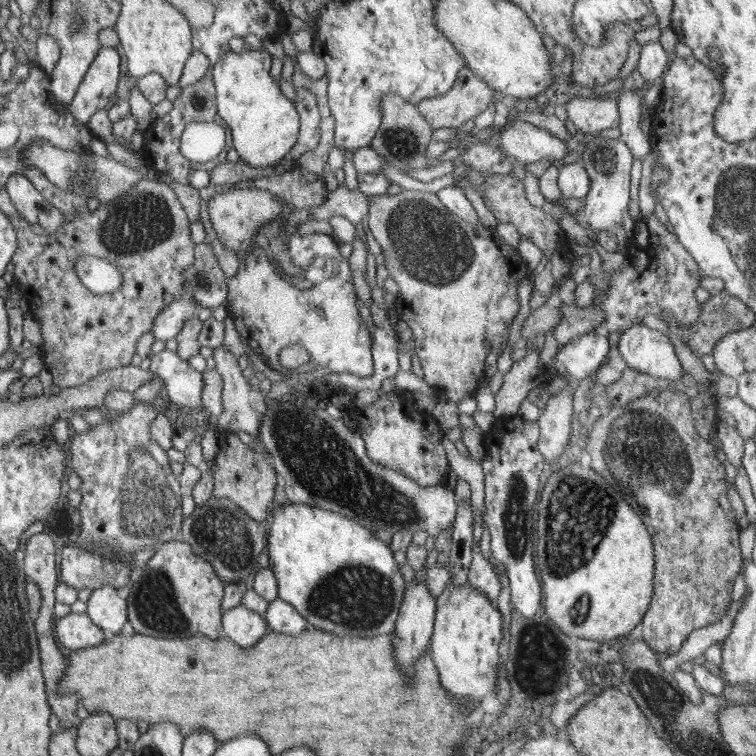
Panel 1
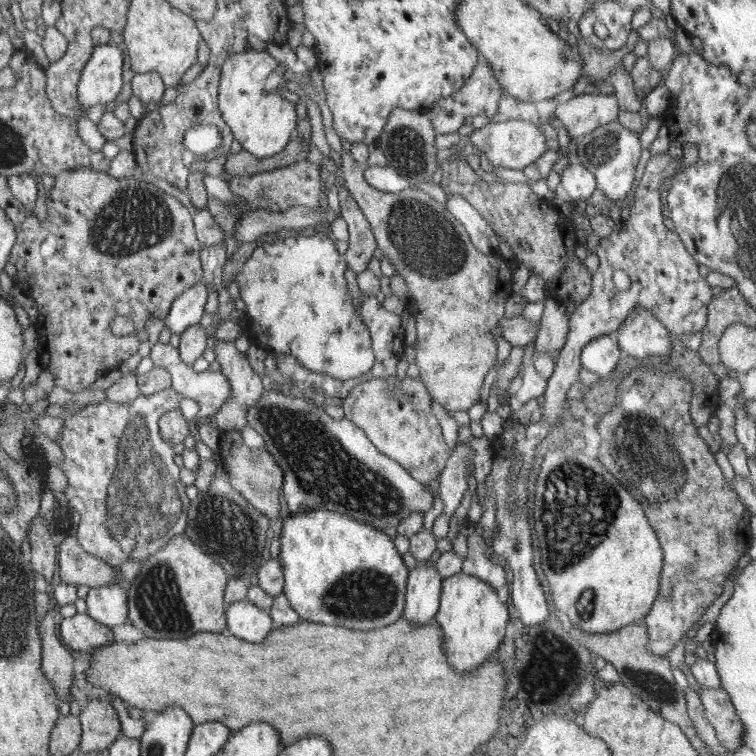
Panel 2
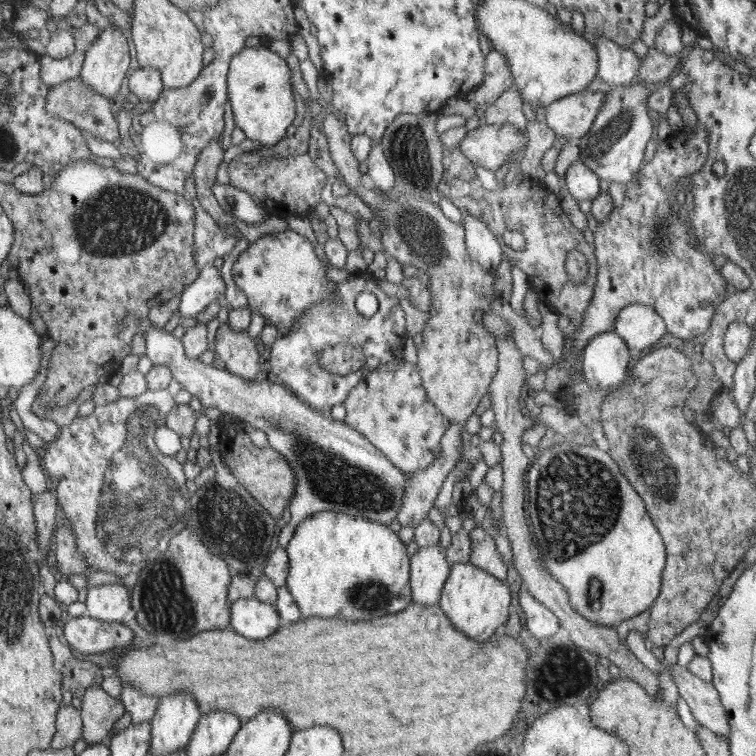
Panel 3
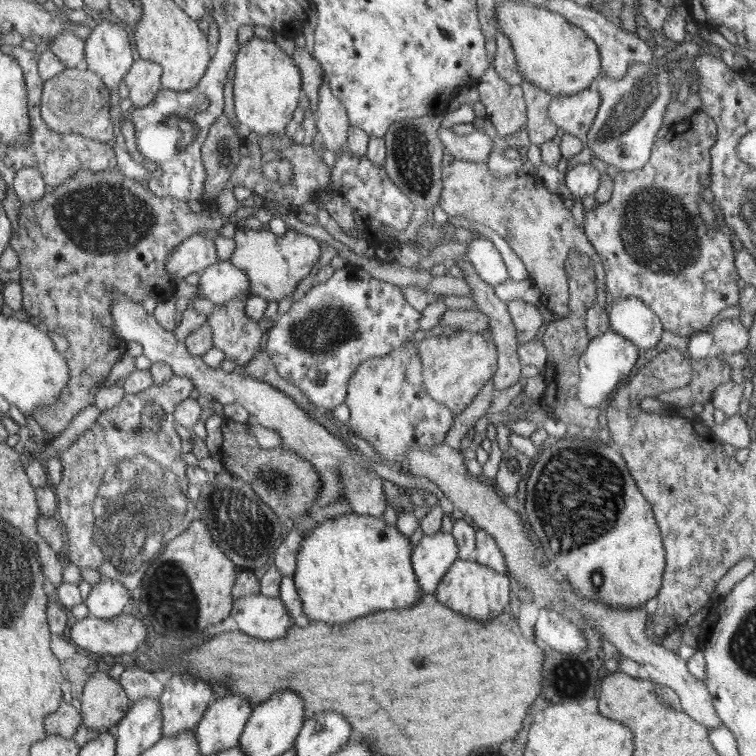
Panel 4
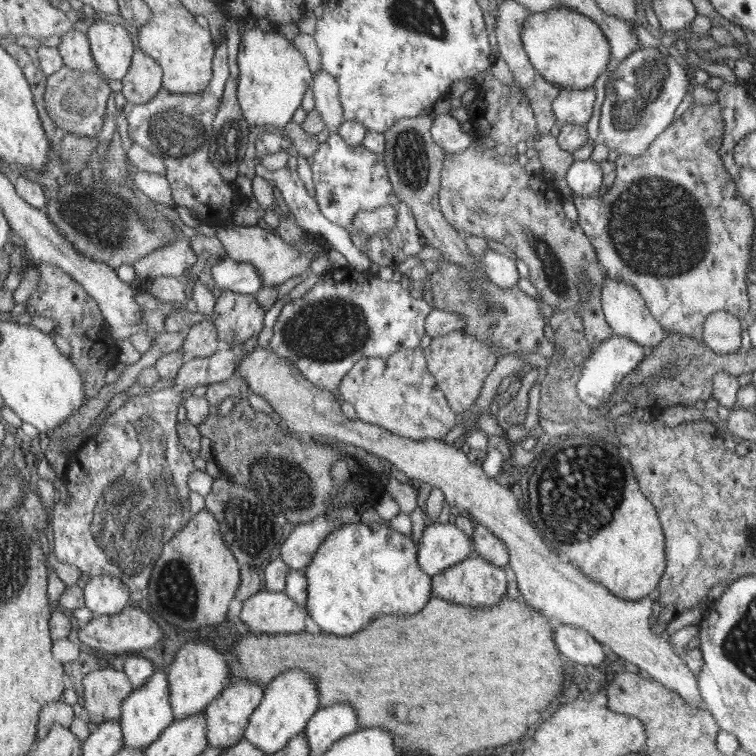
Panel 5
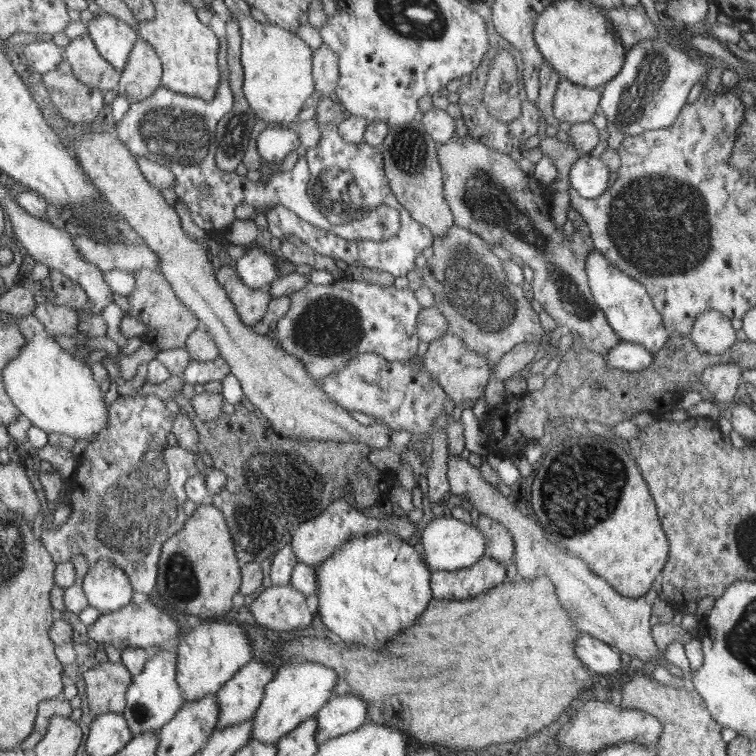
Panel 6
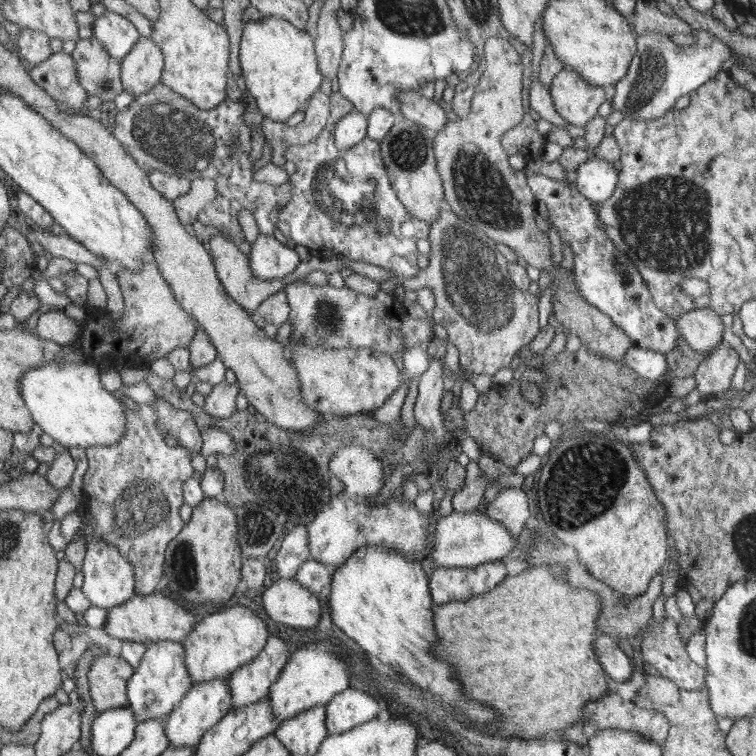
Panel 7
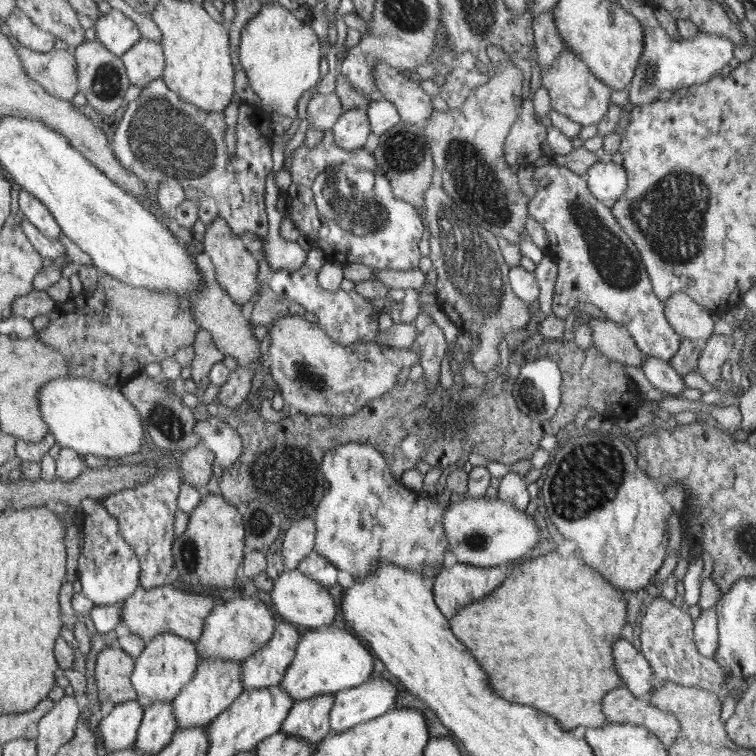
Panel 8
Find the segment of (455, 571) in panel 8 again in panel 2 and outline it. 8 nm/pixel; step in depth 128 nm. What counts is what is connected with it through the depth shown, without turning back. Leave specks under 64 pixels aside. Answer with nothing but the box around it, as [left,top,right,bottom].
[436,571,508,672]

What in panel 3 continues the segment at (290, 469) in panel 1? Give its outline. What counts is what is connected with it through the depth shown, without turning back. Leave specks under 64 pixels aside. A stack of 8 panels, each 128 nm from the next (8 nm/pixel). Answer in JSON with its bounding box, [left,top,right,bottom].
[139,319,406,549]

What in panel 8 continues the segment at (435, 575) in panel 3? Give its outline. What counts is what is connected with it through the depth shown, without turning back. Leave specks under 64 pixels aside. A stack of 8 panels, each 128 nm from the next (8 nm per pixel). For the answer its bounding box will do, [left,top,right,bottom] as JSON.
[445,497,540,566]

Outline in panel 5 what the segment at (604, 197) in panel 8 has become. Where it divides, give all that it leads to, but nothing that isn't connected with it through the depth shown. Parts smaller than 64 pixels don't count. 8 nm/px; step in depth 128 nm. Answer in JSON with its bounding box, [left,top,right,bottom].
[565,159,603,197]

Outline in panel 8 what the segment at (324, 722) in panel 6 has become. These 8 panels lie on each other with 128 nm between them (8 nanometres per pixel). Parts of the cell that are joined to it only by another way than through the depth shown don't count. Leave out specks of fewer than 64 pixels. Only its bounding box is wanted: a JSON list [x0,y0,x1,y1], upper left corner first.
[330,676,396,733]

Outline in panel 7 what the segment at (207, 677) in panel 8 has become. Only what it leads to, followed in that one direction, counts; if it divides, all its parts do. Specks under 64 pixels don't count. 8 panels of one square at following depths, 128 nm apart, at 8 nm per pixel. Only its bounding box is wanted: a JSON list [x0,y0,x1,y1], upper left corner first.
[165,676,233,747]

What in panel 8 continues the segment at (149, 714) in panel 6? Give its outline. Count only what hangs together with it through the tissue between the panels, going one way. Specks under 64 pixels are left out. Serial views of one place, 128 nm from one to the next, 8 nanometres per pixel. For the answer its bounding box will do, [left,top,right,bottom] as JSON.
[132,633,199,710]

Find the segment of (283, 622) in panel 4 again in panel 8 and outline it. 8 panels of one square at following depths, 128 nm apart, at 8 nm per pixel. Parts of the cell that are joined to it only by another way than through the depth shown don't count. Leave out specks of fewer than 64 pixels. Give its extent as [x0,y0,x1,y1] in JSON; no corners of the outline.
[271,569,336,629]

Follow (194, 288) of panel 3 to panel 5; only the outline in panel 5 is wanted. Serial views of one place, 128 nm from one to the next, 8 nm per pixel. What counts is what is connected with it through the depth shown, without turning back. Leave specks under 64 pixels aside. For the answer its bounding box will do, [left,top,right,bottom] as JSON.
[212,258,264,295]

